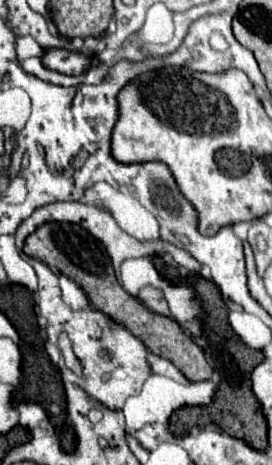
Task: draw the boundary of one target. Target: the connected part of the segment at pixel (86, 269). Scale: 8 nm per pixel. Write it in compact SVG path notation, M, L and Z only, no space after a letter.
M45 223L43 227L39 227L35 233L27 237L23 245L23 253L47 263L51 269L57 269L61 275L67 275L69 279L73 279L85 291L89 303L95 309L115 319L117 323L125 325L131 333L135 335L149 333L151 339L147 347L157 355L159 355L159 347L167 347L167 351L161 355L167 357L171 363L175 363L175 367L179 367L179 371L183 371L183 375L187 375L189 381L205 381L213 377L213 369L207 363L203 349L191 339L191 335L187 335L171 317L155 315L139 299L123 291L123 287L115 277L111 257L107 255L103 243L99 243L93 235L83 231L83 227L73 223Z

